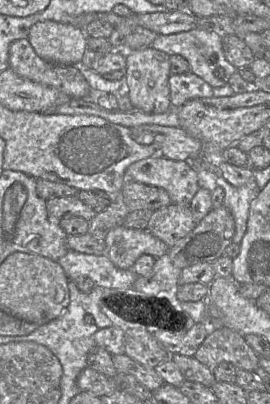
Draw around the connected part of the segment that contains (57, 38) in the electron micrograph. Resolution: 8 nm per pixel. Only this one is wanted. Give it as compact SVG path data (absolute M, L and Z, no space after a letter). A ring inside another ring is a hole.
M45 20L35 23L28 40L42 59L60 65L80 64L87 35L83 28L68 22Z

